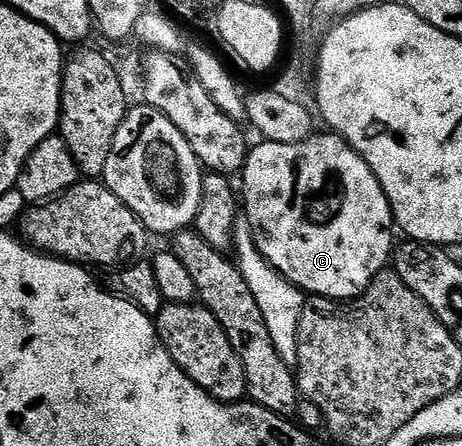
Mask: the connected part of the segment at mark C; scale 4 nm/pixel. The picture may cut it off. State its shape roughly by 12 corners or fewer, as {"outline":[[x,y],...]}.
{"outline":[[341,137],[240,170],[265,264],[303,294],[361,298],[394,212]]}

